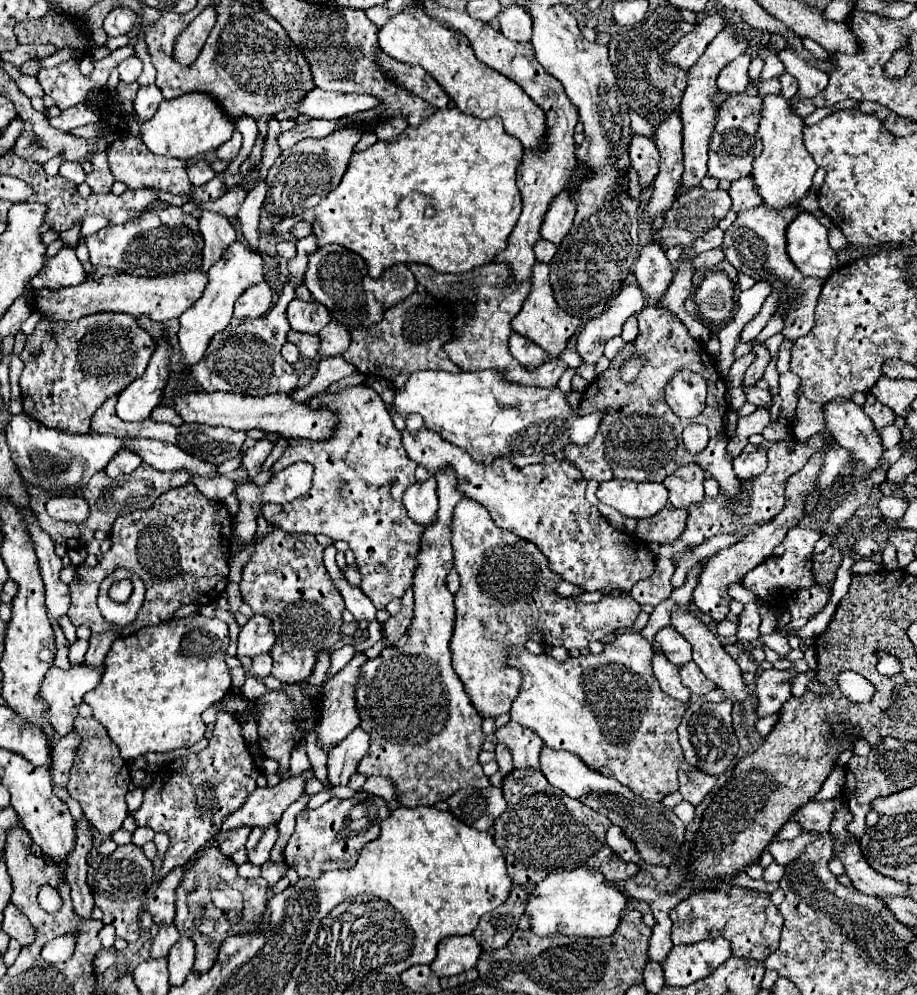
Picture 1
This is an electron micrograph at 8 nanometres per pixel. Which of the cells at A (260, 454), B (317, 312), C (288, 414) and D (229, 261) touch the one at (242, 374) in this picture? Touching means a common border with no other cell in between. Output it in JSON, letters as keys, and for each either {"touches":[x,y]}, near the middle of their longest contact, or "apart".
{"A":"apart","B":{"touches":[286,309]},"C":{"touches":[244,393]},"D":{"touches":[208,345]}}

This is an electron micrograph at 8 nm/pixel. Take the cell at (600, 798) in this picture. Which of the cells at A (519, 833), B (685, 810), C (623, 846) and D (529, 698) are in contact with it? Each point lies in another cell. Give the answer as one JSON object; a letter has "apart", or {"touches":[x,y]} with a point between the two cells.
{"A":{"touches":[574,797]},"B":{"touches":[678,817]},"C":{"touches":[629,839]},"D":{"touches":[602,773]}}

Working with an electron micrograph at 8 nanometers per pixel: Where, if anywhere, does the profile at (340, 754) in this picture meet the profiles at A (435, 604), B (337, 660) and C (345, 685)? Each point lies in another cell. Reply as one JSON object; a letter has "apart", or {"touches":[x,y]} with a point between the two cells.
{"A":{"touches":[368,745]},"B":"apart","C":{"touches":[343,738]}}

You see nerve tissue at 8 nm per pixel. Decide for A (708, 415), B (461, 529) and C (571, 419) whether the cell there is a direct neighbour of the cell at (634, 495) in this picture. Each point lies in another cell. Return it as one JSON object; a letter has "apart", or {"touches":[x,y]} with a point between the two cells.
{"A":{"touches":[633,480]},"B":"apart","C":"apart"}

